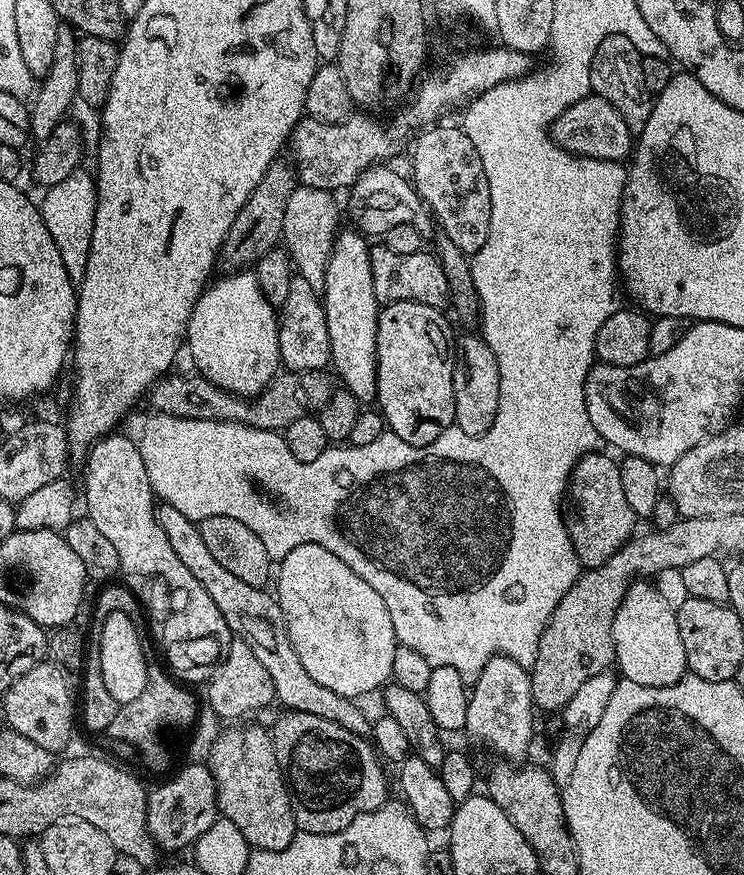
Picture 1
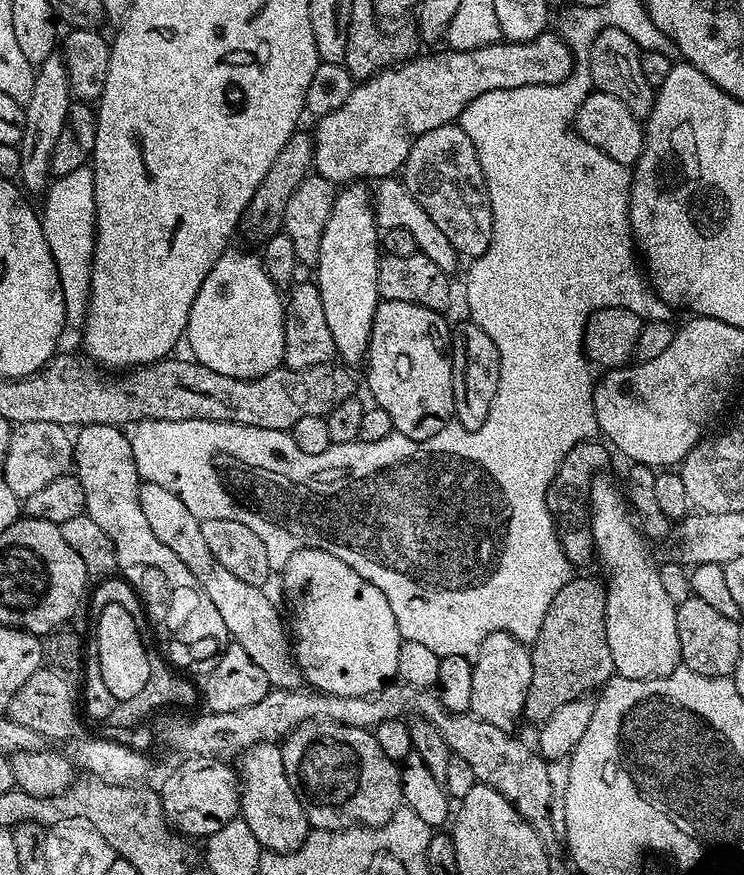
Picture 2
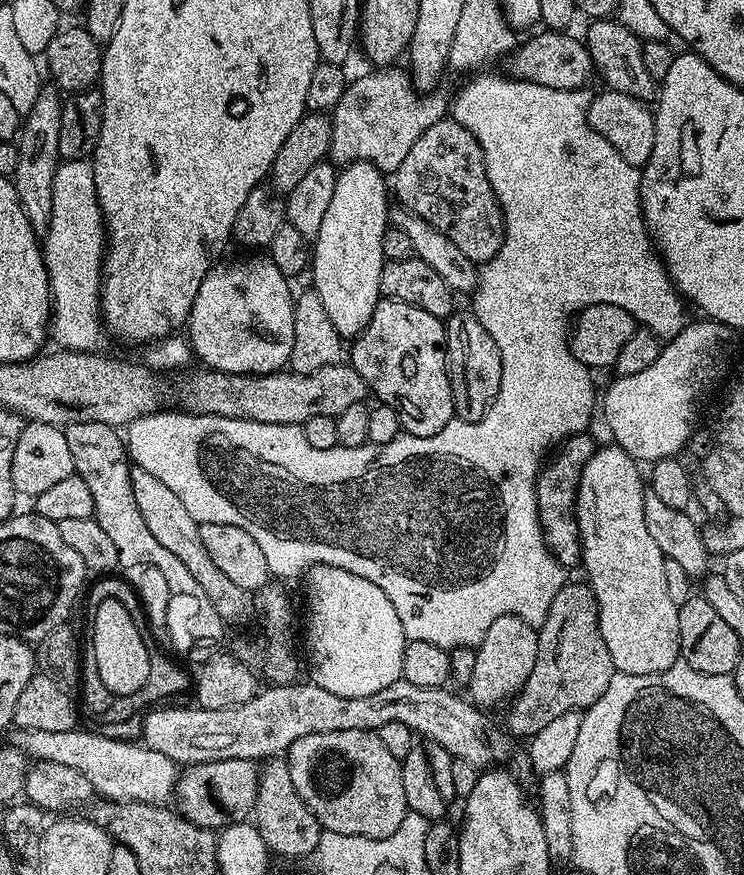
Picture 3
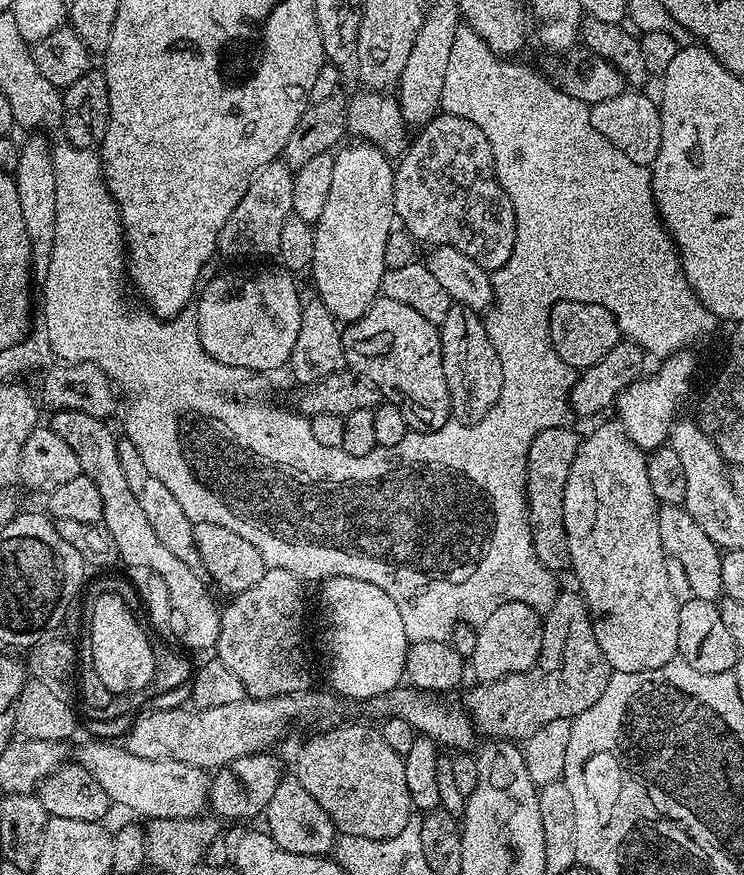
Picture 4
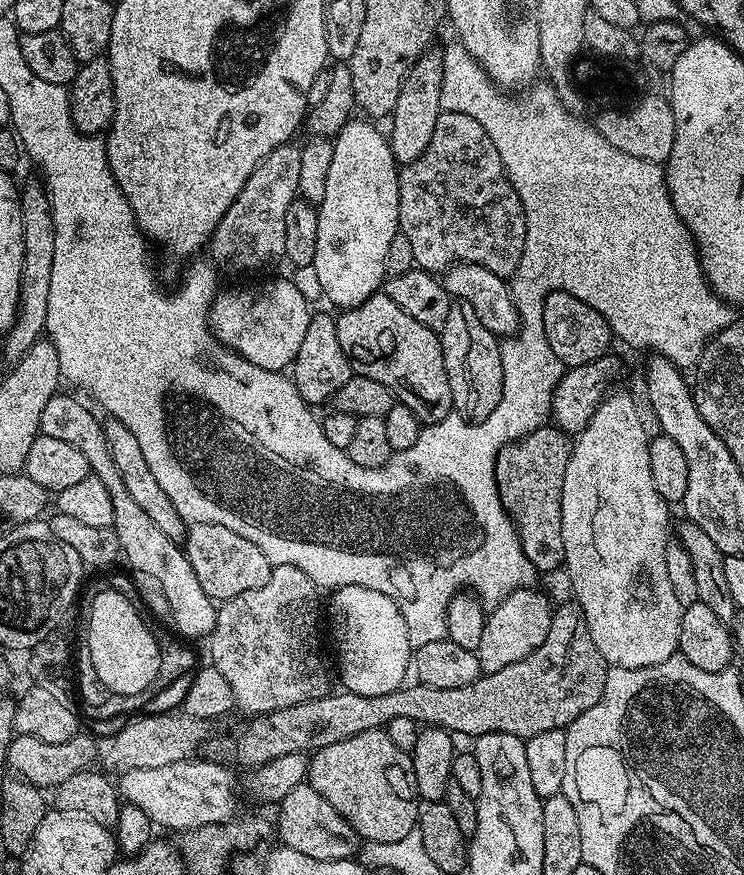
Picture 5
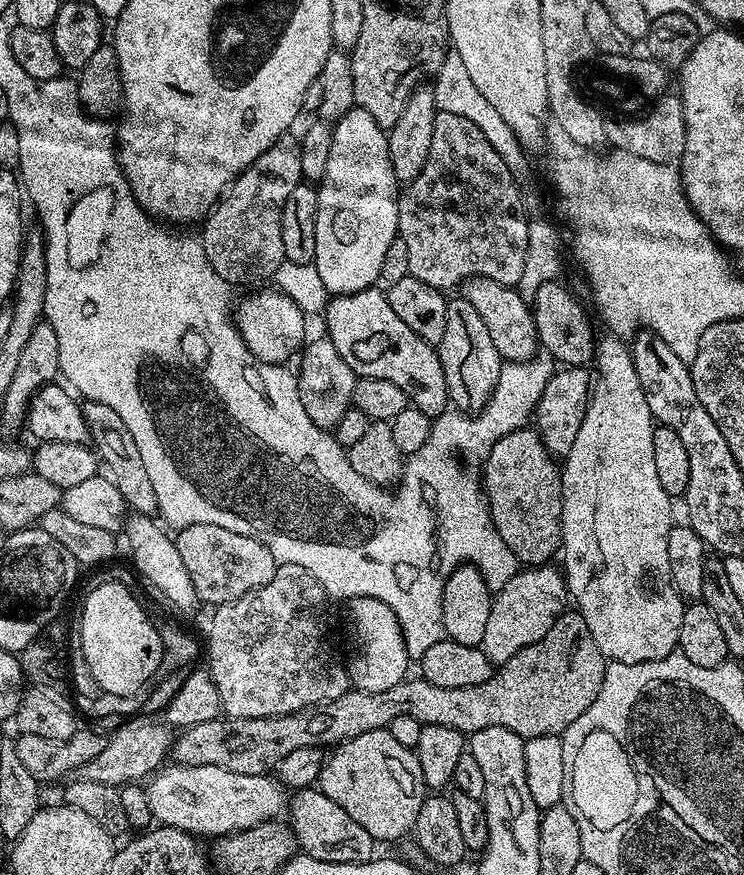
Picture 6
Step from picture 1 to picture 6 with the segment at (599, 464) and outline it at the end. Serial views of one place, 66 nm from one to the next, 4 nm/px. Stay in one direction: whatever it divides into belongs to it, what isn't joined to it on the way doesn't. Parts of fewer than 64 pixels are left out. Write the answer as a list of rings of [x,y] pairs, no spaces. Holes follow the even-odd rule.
[[[535,427],[516,428],[498,442],[492,444],[488,455],[482,461],[482,487],[488,497],[488,508],[492,512],[492,521],[502,534],[502,542],[510,546],[517,561],[524,566],[544,566],[552,555],[561,551],[560,531],[562,530],[562,482],[561,465],[545,448],[540,433]]]

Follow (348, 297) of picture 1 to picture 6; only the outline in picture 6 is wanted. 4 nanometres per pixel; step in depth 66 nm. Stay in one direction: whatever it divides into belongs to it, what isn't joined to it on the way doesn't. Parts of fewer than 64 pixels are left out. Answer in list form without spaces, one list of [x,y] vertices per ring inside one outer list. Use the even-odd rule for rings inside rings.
[[[355,107],[351,108],[342,119],[335,121],[332,129],[333,141],[330,142],[330,158],[327,159],[325,176],[318,183],[318,214],[316,215],[316,225],[314,226],[314,254],[315,266],[318,275],[322,278],[322,286],[326,286],[329,297],[345,296],[346,294],[358,294],[362,290],[373,287],[380,280],[382,274],[382,262],[386,255],[386,249],[389,248],[390,242],[394,242],[394,238],[400,231],[398,226],[398,181],[394,170],[388,164],[390,162],[390,154],[388,153],[388,138],[385,129],[378,126],[378,122],[374,122],[374,118],[370,118],[370,114],[366,114],[366,110]]]

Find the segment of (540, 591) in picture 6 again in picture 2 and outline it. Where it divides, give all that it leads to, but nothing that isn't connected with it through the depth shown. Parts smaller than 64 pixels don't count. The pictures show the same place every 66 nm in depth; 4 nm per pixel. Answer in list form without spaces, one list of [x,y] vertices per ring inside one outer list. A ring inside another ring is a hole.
[[[495,632],[482,642],[479,652],[474,657],[472,666],[472,681],[470,682],[470,712],[479,720],[485,720],[490,726],[498,726],[512,730],[516,723],[521,723],[524,715],[526,694],[530,690],[532,677],[532,654],[529,645],[523,644],[517,636],[508,632]]]

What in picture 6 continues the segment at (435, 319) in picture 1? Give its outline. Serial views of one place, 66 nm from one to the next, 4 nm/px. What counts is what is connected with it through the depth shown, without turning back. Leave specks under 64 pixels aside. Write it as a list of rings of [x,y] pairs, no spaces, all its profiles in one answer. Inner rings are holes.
[[[373,286],[358,294],[331,297],[322,313],[322,319],[328,323],[326,335],[357,377],[369,376],[394,382],[394,386],[400,387],[402,394],[408,396],[411,407],[435,418],[450,404],[440,353],[433,345],[418,338],[418,334],[394,314],[387,295],[378,289]]]

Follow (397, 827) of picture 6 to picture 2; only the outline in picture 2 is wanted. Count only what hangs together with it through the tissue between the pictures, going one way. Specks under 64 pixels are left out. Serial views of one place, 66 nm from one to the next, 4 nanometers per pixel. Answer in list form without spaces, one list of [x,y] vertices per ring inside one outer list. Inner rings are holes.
[[[303,724],[284,737],[280,744],[280,753],[282,766],[286,766],[286,778],[290,778],[290,790],[294,790],[313,829],[338,832],[341,828],[357,826],[379,828],[401,807],[402,786],[397,761],[386,758],[375,735],[367,728],[341,724]]]

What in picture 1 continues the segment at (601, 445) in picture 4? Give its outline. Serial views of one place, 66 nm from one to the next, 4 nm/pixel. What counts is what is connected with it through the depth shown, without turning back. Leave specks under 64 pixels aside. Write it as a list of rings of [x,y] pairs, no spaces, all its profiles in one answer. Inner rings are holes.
[[[637,579],[622,598],[614,618],[614,650],[616,651],[615,667],[619,675],[630,682],[638,682],[638,686],[654,686],[655,688],[668,688],[678,682],[688,672],[686,662],[686,646],[682,646],[682,634],[678,634],[676,609],[666,606],[662,594],[658,594],[655,583],[647,579]]]

